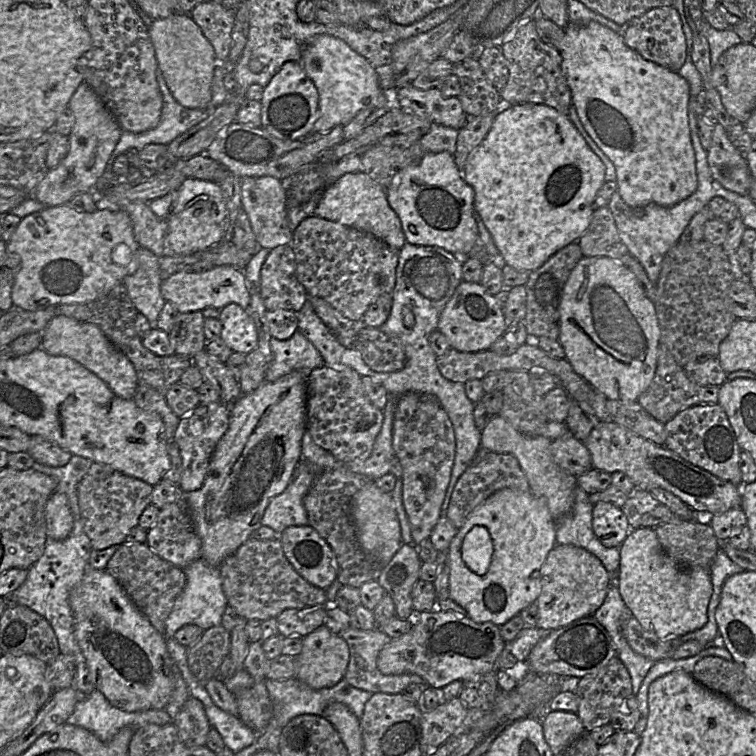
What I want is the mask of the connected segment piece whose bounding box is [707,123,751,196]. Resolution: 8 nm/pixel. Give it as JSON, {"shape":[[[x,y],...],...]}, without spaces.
{"shape":[[[720,124],[714,126],[707,160],[713,177],[727,190],[749,195],[751,173],[745,155],[729,140]]]}

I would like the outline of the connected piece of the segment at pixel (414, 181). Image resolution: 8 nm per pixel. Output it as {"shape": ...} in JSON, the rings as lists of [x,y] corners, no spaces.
{"shape":[[[427,152],[418,164],[409,165],[399,170],[386,189],[387,201],[398,215],[406,242],[418,246],[437,246],[458,255],[467,256],[479,239],[477,224],[474,219],[474,191],[462,176],[462,172],[449,152]]]}

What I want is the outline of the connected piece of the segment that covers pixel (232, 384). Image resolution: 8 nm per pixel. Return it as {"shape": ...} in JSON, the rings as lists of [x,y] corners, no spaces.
{"shape":[[[205,350],[198,352],[192,359],[203,375],[220,395],[220,402],[236,402],[242,395],[238,381],[233,373],[217,358],[208,354]]]}

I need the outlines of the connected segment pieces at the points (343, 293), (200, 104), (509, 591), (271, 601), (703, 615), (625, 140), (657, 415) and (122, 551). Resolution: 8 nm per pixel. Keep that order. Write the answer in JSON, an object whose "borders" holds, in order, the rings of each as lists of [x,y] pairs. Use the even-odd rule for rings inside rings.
{"borders":[[[[311,215],[294,230],[289,245],[295,256],[296,277],[307,294],[322,298],[351,321],[361,321],[372,302],[382,294],[392,293],[394,289],[399,251],[368,232]]],[[[177,12],[167,18],[155,19],[148,27],[161,72],[174,99],[189,109],[208,109],[217,62],[212,45],[188,13]]],[[[500,489],[469,514],[450,543],[447,550],[449,597],[464,608],[473,621],[501,626],[537,600],[541,592],[541,567],[556,544],[556,522],[544,498],[537,497],[531,490]],[[478,525],[487,528],[493,543],[490,565],[483,575],[472,572],[462,559],[463,540],[471,528]]],[[[279,538],[271,540],[249,539],[227,556],[218,567],[227,604],[238,617],[264,621],[276,618],[286,609],[301,609],[326,605],[323,589],[302,578],[286,559]]],[[[640,527],[620,546],[619,592],[632,614],[646,630],[659,638],[673,638],[695,631],[707,622],[713,592],[707,567],[679,567],[661,548],[655,528]]],[[[596,21],[583,26],[569,22],[565,28],[564,49],[560,54],[562,72],[571,90],[572,105],[586,132],[613,163],[617,191],[622,200],[631,207],[650,203],[670,207],[692,195],[698,180],[688,120],[688,81],[677,72],[644,59],[626,45],[619,33]]],[[[660,343],[654,378],[637,401],[652,417],[665,424],[688,407],[700,404],[717,404],[719,390],[719,386],[701,386],[690,380],[685,369],[677,364],[668,348]]],[[[122,543],[108,561],[105,571],[120,584],[150,624],[164,634],[165,621],[186,585],[184,570],[159,557],[146,543]]]]}

